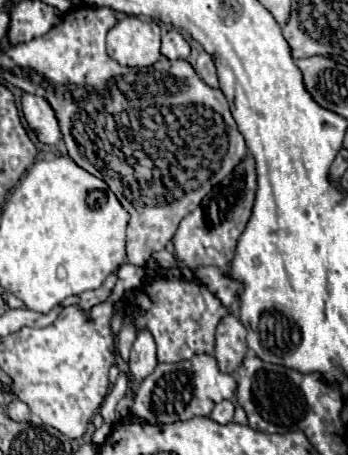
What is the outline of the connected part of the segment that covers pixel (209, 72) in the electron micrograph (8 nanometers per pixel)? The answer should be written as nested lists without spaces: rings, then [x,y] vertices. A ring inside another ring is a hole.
[[[197,58],[197,74],[201,76],[201,80],[211,86],[211,88],[219,88],[219,80],[217,80],[217,72],[213,66],[211,58]]]

